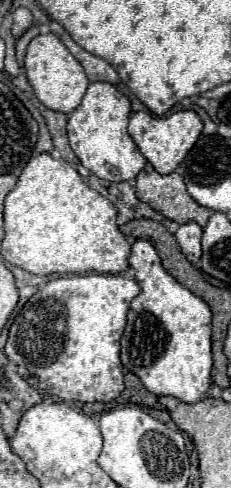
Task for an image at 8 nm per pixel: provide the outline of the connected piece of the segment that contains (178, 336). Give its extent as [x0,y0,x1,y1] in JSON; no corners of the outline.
[122,240,212,402]

